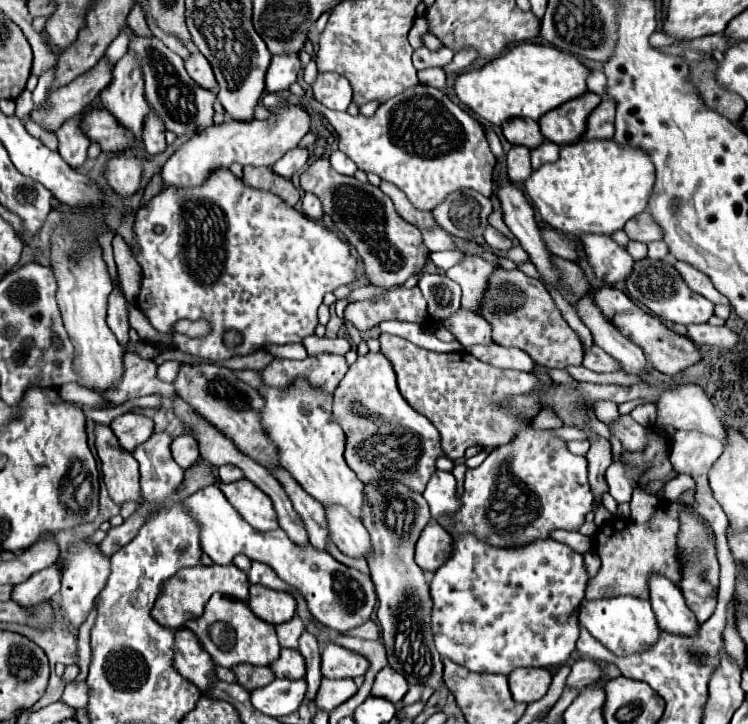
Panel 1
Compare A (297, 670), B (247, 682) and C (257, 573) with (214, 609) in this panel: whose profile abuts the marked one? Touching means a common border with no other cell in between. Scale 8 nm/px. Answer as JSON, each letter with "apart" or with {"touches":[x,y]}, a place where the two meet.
{"A":{"touches":[277,657]},"B":{"touches":[250,663]},"C":"apart"}

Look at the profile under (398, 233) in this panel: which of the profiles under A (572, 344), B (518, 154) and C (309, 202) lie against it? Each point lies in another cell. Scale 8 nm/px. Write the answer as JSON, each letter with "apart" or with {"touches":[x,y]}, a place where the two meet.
{"A":"apart","B":"apart","C":{"touches":[317,197]}}

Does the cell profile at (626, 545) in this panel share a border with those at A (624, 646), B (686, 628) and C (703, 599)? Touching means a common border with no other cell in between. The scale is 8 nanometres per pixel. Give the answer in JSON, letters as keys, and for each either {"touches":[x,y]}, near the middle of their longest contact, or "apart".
{"A":{"touches":[617,596]},"B":{"touches":[659,575]},"C":{"touches":[677,541]}}

